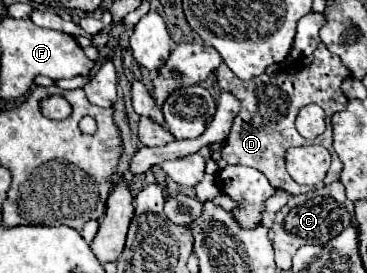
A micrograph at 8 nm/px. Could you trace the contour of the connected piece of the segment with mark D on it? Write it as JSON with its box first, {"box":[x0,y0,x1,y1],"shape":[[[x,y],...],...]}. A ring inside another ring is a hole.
{"box":[217,43,351,195],"shape":[[[319,43],[319,47],[315,49],[315,53],[311,57],[305,57],[303,61],[295,61],[291,63],[287,69],[281,69],[273,75],[259,75],[255,79],[249,81],[241,81],[239,77],[235,77],[235,73],[231,73],[231,69],[227,69],[227,65],[221,65],[217,69],[217,81],[221,89],[231,91],[233,95],[237,95],[241,99],[241,111],[233,121],[231,133],[227,137],[227,141],[223,143],[221,149],[221,157],[229,163],[229,165],[247,165],[253,169],[259,169],[275,189],[283,189],[291,195],[305,194],[305,185],[295,183],[287,169],[285,169],[285,151],[293,145],[307,145],[307,143],[319,143],[323,147],[329,149],[331,153],[331,169],[325,177],[325,185],[339,181],[339,173],[343,163],[339,161],[333,145],[331,145],[331,115],[335,111],[341,111],[347,107],[347,97],[341,91],[341,83],[345,79],[349,79],[351,73],[347,73],[347,67],[343,65],[343,61],[339,61],[339,57],[335,57],[323,43]],[[315,103],[319,107],[323,107],[325,111],[325,121],[327,121],[327,129],[321,137],[317,137],[315,141],[307,141],[303,137],[299,137],[297,129],[295,129],[295,117],[299,113],[301,107]]]}

